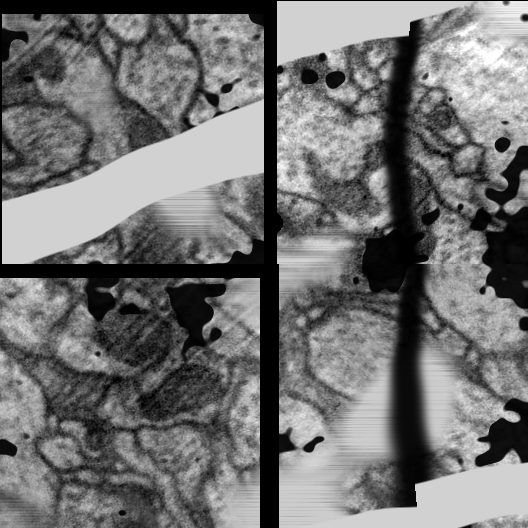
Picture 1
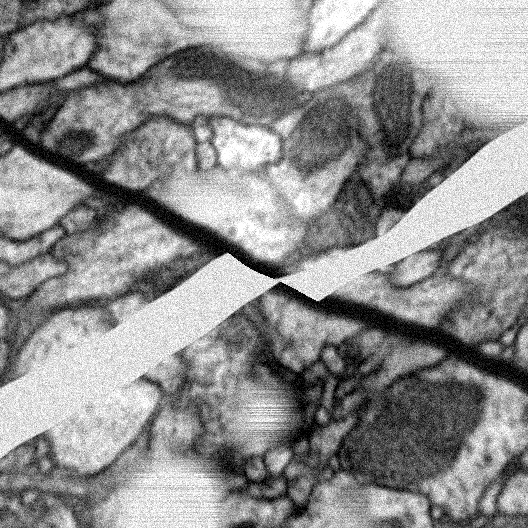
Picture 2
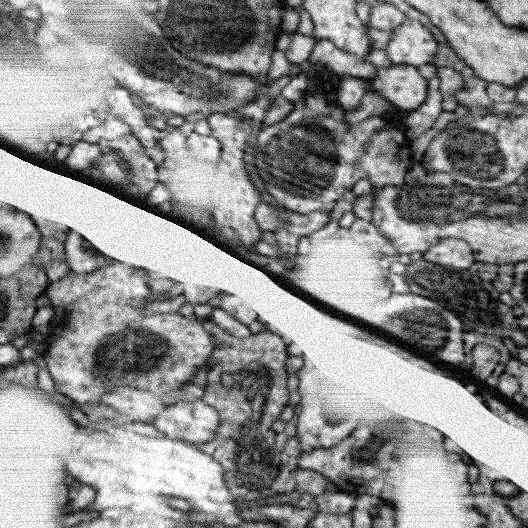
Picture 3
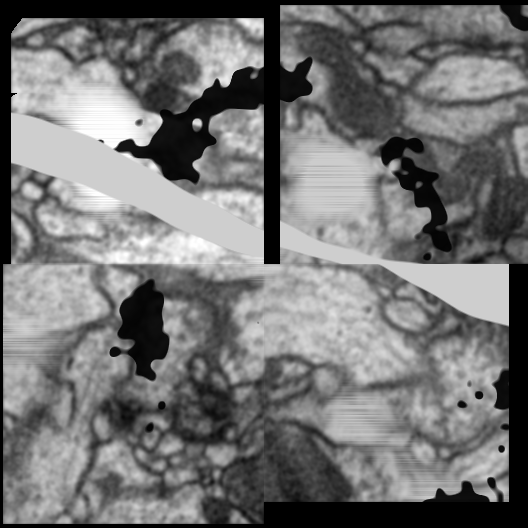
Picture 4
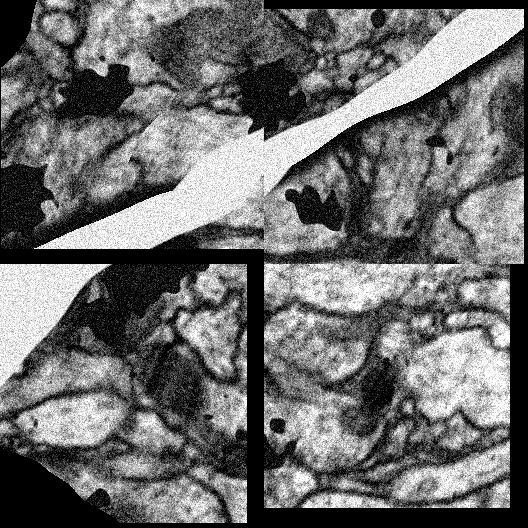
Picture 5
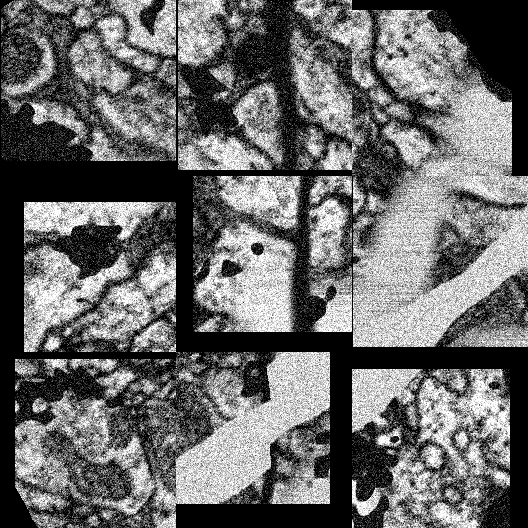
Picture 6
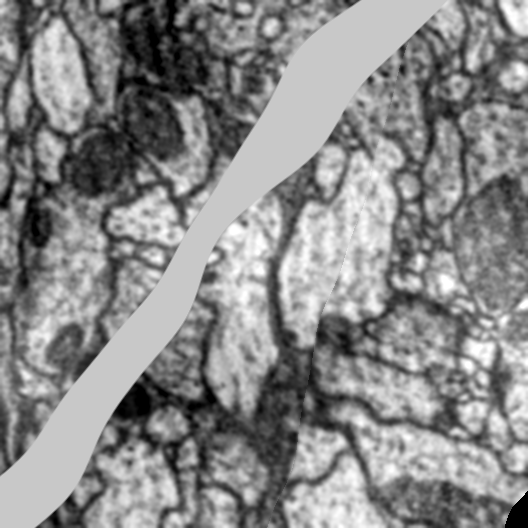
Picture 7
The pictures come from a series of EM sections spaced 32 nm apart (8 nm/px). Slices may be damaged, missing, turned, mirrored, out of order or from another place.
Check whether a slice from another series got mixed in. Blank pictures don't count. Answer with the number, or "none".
3

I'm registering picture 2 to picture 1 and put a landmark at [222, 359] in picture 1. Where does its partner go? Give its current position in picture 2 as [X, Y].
[376, 56]

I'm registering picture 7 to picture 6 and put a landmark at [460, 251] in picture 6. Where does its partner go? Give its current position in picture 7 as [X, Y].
[133, 59]

